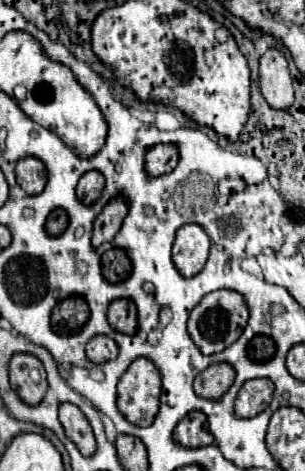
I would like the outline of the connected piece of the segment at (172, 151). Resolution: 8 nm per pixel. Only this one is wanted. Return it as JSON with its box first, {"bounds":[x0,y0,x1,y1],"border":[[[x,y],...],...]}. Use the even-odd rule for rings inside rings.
{"bounds":[145,144,179,176],"border":[[[157,144],[145,154],[145,168],[151,176],[171,172],[179,162],[179,150],[173,144]]]}

